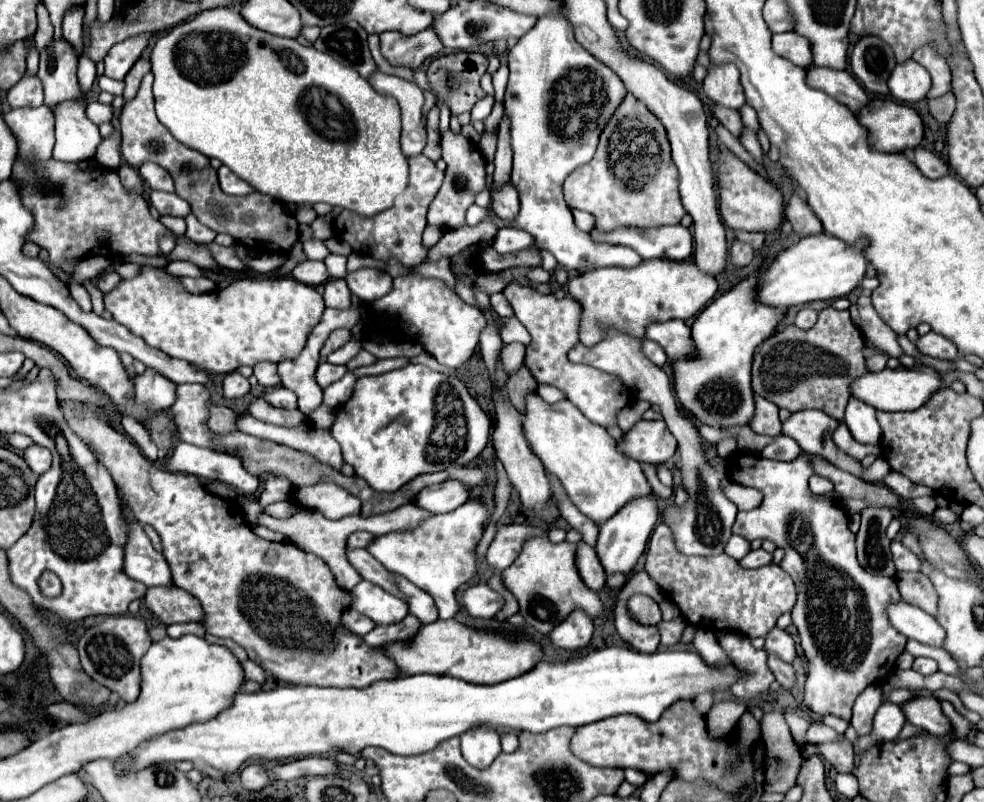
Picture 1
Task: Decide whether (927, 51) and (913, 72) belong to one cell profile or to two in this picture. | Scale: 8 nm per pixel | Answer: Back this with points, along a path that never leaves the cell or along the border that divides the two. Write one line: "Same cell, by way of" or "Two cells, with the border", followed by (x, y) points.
Two cells, with the border (911, 59), (926, 68), (931, 76), (932, 85), (928, 94), (926, 94), (926, 100)

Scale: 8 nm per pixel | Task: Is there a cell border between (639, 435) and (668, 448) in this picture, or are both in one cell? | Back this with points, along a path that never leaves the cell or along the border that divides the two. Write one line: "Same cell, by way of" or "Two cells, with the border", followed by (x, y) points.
Same cell, by way of (640, 434)

